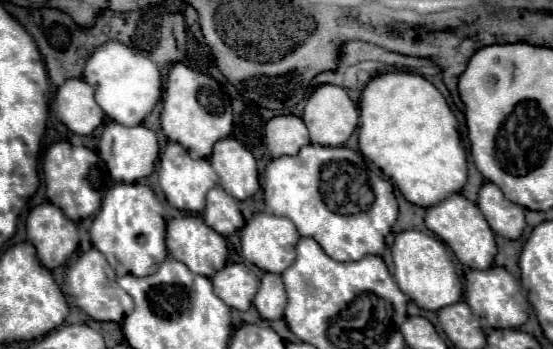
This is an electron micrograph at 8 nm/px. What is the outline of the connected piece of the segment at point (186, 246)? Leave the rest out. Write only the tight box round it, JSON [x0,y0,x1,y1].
[167,216,227,278]

